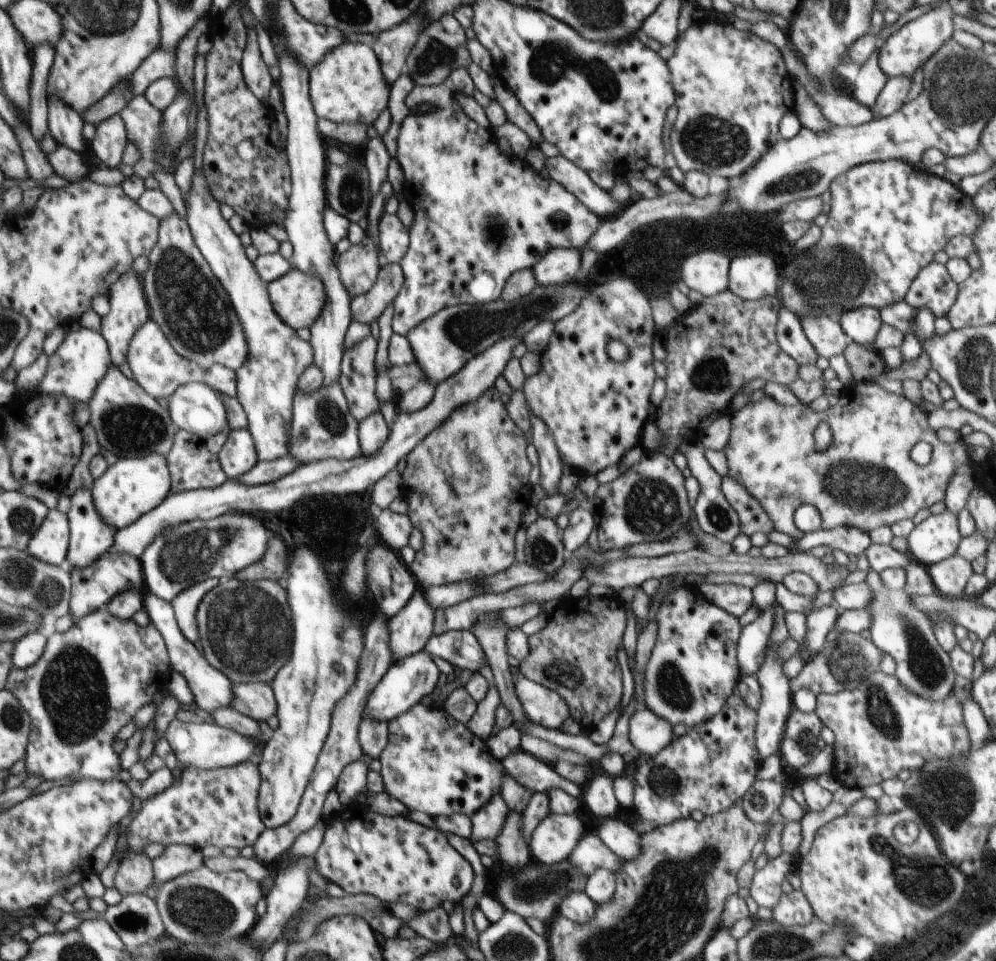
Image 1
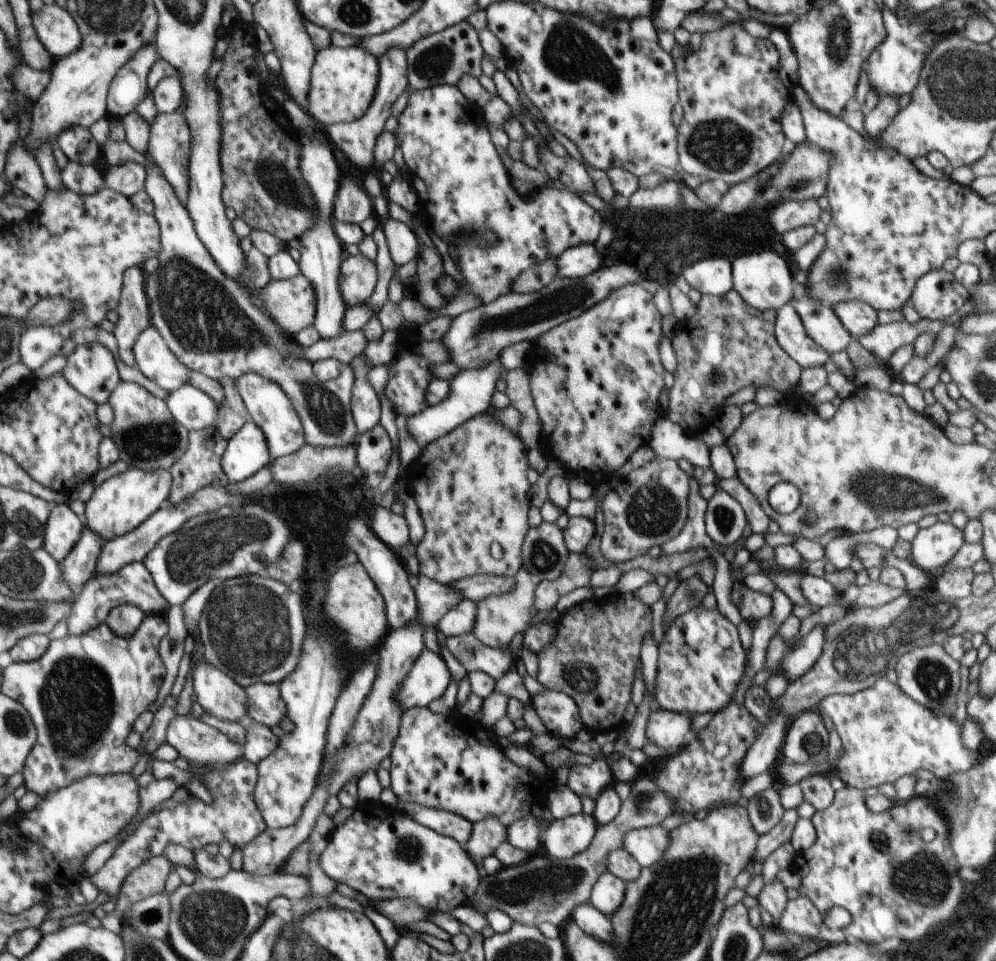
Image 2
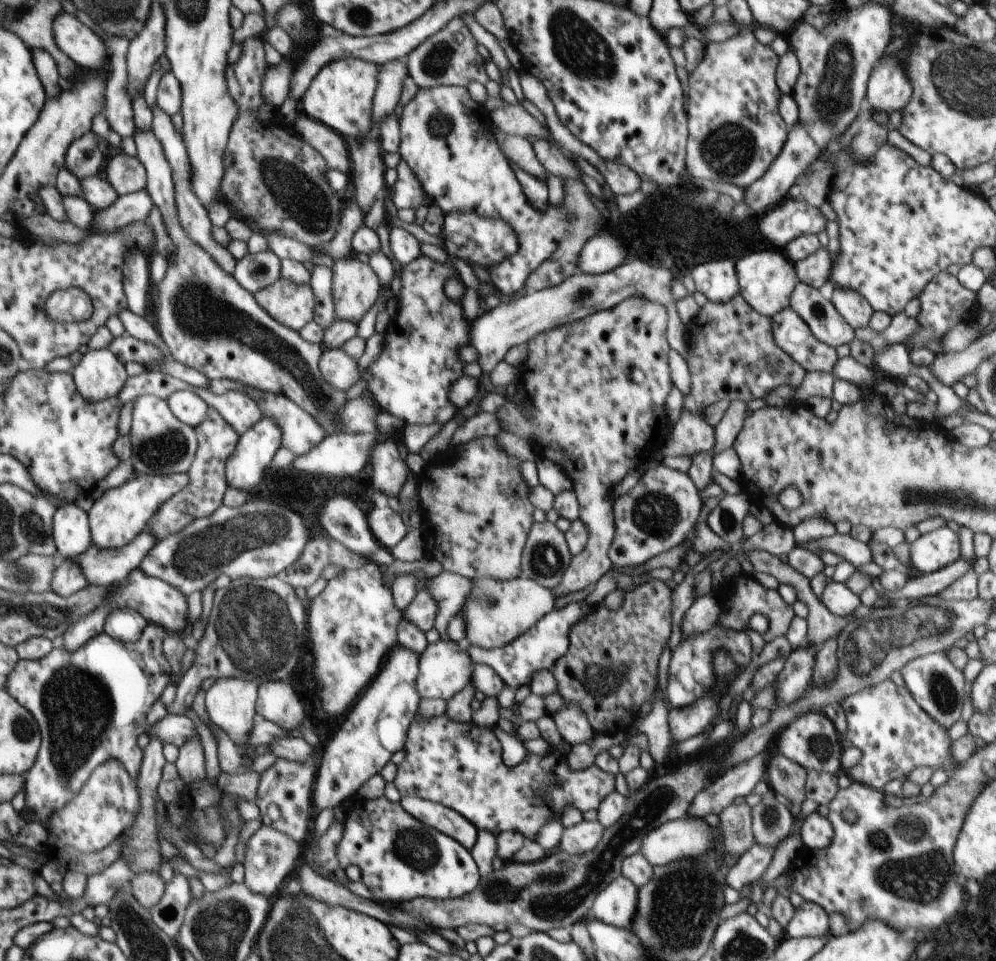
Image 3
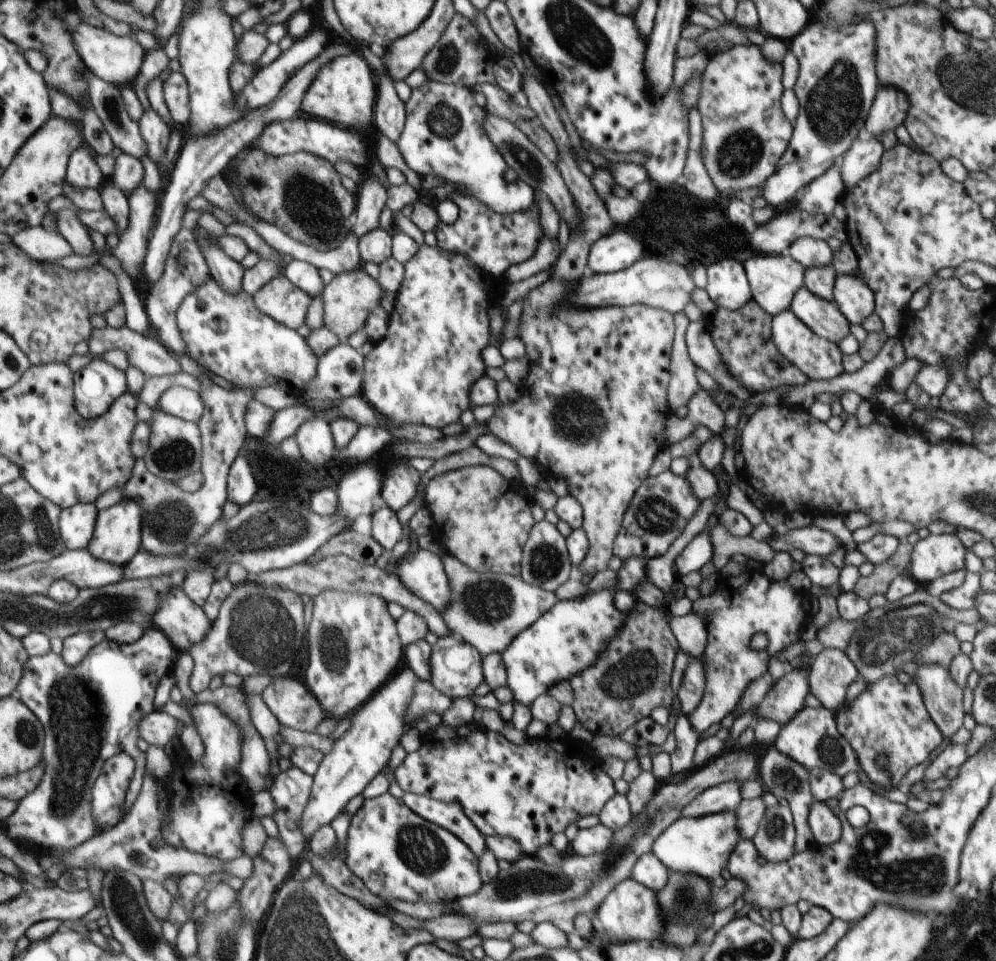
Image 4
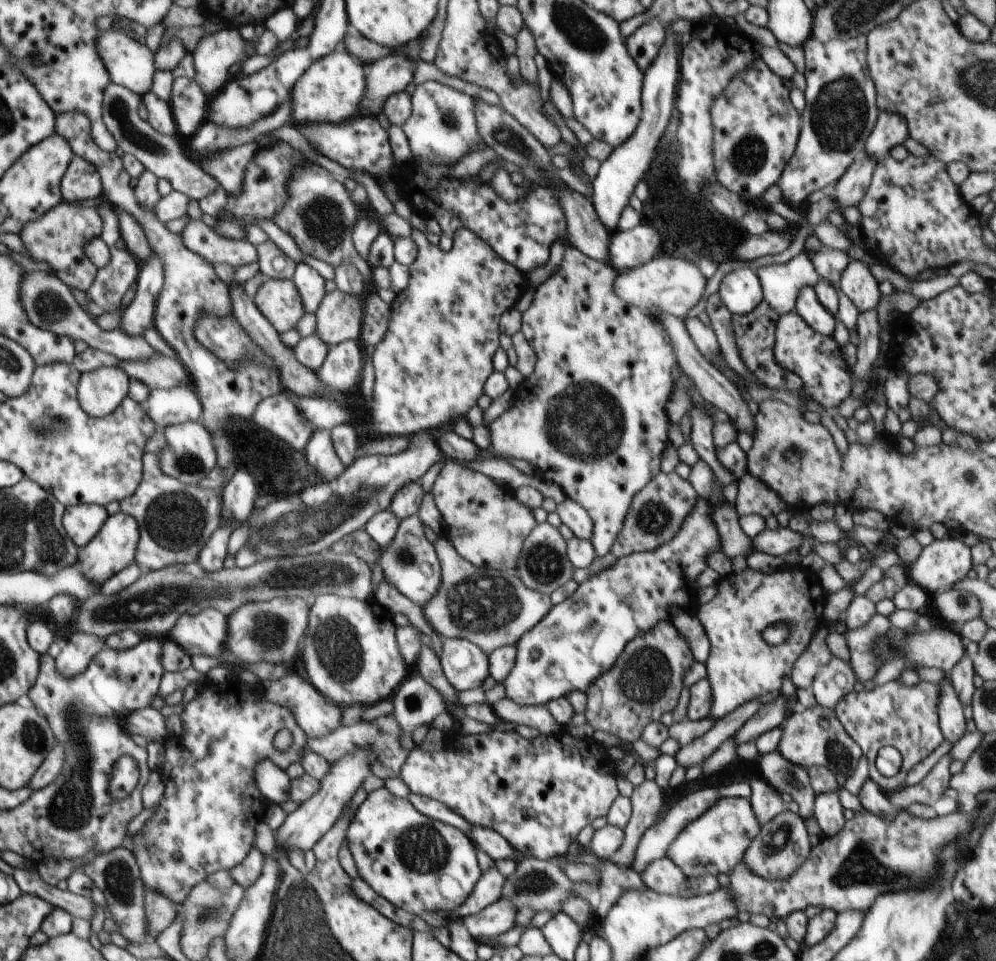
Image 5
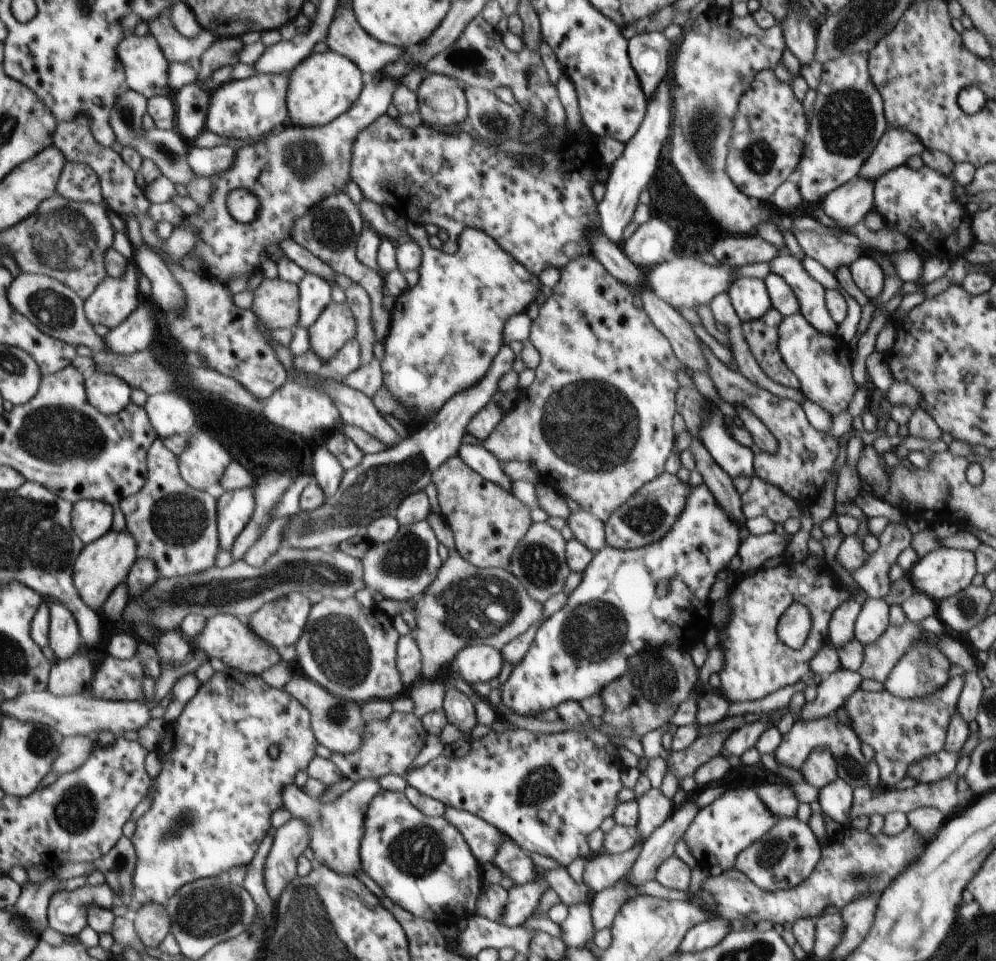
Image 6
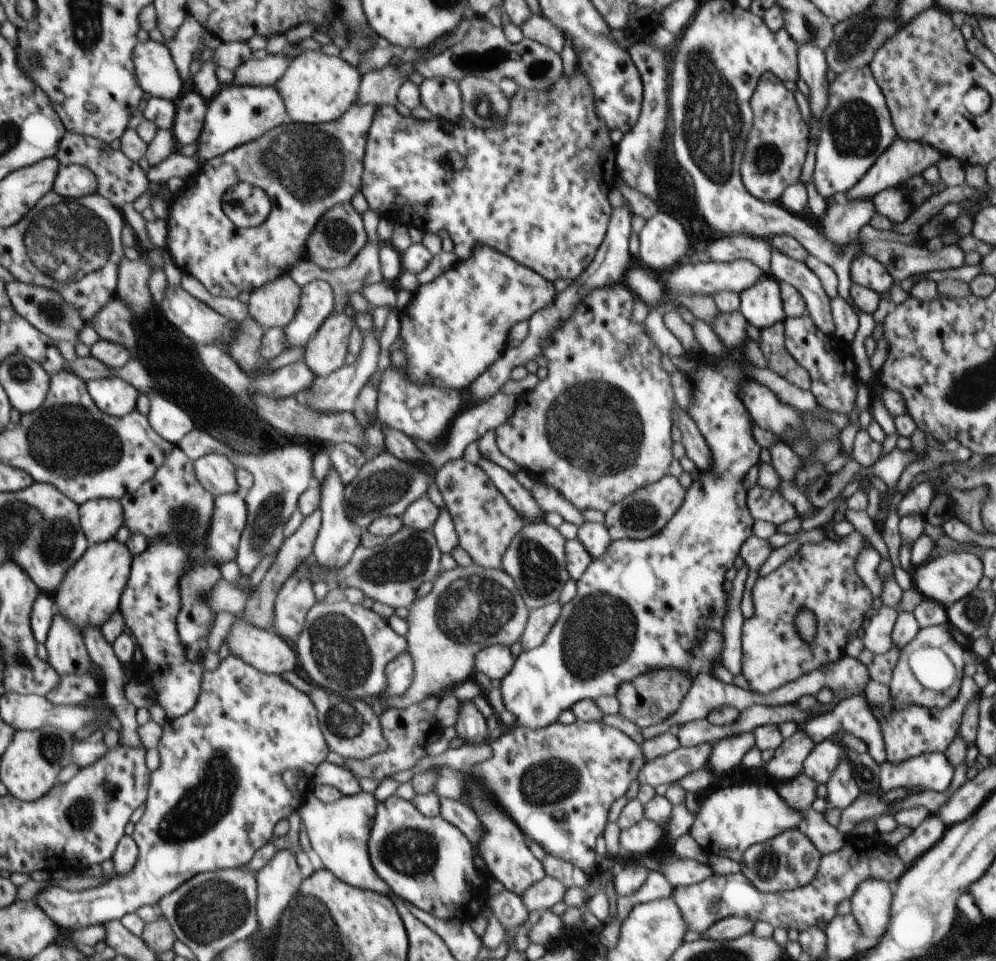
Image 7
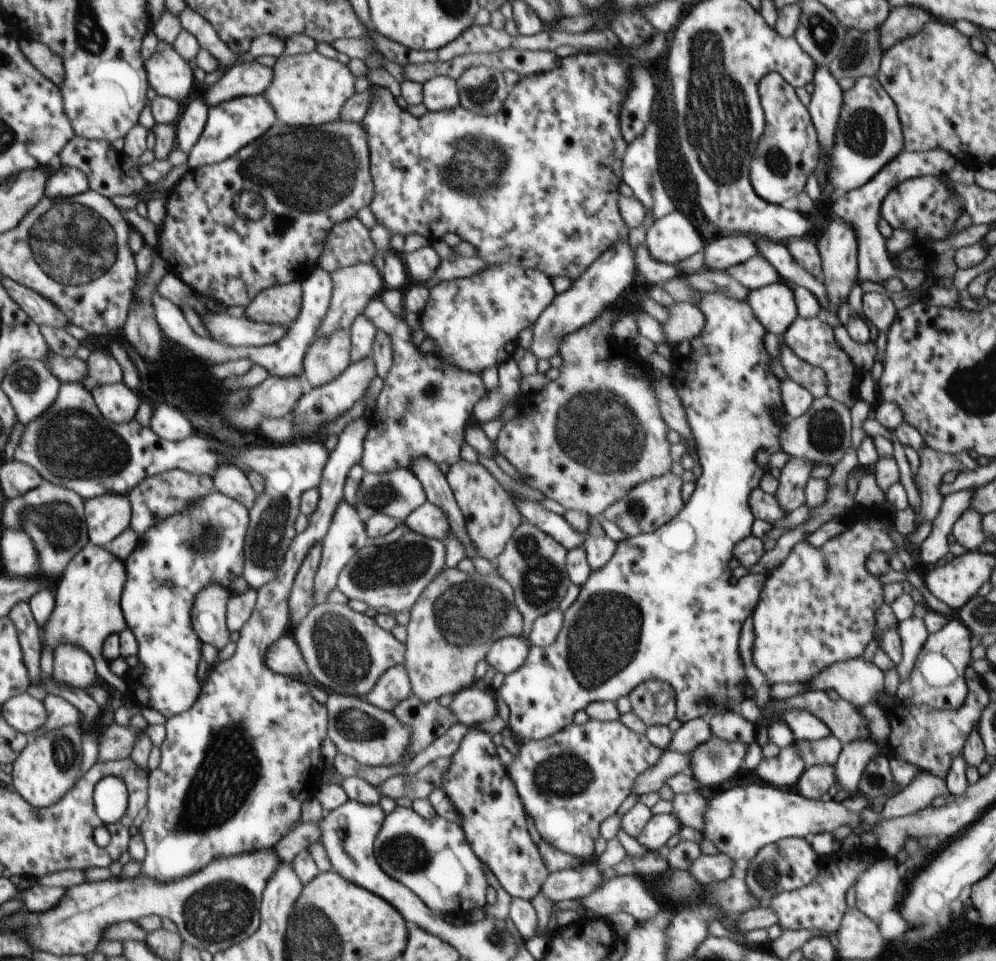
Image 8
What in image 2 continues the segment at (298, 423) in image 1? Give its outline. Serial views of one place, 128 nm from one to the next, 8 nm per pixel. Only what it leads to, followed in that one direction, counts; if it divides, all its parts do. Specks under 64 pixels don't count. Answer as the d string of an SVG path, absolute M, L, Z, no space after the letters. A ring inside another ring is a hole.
M147 150L144 154L147 156L147 163L144 166L146 171L144 190L151 196L154 205L152 215L158 221L161 232L161 247L156 256L160 266L154 272L146 274L145 282L152 326L159 330L181 362L194 372L198 371L217 381L222 377L237 379L243 374L256 373L278 383L302 421L303 433L308 445L343 447L356 443L359 434L351 413L352 387L355 379L353 366L341 363L341 375L322 382L314 374L312 361L299 359L292 354L299 348L294 336L288 334L253 301L252 294L244 285L220 270L207 246L204 246L202 239L196 234L194 220L187 208L179 201L174 187Z

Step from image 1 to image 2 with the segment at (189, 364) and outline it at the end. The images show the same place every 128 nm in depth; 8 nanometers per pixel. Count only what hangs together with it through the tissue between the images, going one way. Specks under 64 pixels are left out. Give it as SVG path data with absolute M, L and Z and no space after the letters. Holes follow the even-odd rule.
M154 326L138 335L132 350L140 372L168 393L174 392L190 378L192 370L172 352ZM222 377L220 382L225 393L223 401L217 406L216 430L228 441L252 420L252 416L234 385L234 379Z

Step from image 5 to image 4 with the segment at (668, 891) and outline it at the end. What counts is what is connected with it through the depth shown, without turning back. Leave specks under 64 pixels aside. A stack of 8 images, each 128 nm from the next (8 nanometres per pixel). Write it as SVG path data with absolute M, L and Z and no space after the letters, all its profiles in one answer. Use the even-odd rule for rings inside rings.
M652 852L643 854L631 870L631 878L656 893L669 881L669 868Z

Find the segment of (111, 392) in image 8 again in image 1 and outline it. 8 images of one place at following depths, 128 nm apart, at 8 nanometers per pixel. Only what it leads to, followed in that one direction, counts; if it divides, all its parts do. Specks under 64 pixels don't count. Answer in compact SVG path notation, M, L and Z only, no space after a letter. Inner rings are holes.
M75 325L70 328L70 334L65 337L56 353L49 356L47 374L36 391L49 397L68 397L88 404L92 402L97 386L103 381L111 365L114 364L107 339L99 331Z

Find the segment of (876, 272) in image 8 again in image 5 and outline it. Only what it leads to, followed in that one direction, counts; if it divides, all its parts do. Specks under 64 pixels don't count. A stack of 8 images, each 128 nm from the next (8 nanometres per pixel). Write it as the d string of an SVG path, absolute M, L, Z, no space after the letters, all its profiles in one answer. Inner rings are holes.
M879 112L876 124L865 144L864 152L874 160L887 157L898 144L904 144L909 137L909 130L905 118L887 113ZM852 259L838 284L860 313L876 309L881 295L879 283L868 267L863 261Z

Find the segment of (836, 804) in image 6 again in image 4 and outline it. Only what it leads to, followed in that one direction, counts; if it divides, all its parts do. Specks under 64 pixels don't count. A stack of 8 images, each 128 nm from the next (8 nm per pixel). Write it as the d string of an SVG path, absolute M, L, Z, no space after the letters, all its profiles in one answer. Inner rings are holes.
M813 801L809 810L809 825L815 836L815 844L831 845L840 840L841 820L824 801Z

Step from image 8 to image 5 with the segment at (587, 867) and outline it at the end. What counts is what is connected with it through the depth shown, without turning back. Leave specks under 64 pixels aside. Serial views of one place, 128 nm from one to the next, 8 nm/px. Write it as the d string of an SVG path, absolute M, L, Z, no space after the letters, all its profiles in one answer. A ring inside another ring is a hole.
M502 897L498 902L482 909L482 912L462 919L475 940L479 937L489 939L514 927L517 912L519 910L510 898Z

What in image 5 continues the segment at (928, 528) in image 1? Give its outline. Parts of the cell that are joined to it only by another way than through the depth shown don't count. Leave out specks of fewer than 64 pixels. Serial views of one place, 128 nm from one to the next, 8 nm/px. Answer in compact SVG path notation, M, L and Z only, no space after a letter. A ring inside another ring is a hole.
M952 534L943 539L936 539L929 546L925 546L920 556L908 566L908 578L933 594L952 589L961 580L964 580L973 568L971 548L964 541L962 536Z

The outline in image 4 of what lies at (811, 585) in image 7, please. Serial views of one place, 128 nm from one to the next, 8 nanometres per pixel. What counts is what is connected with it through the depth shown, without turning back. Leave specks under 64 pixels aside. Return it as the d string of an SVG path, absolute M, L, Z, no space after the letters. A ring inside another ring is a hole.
M748 570L734 579L721 578L714 592L693 602L692 611L708 620L707 646L701 658L706 670L706 689L700 704L686 715L698 734L710 726L719 726L747 696L748 684L768 673L768 660L800 641L800 630L810 620L802 606L803 597L786 580L770 582L762 572ZM757 633L768 636L766 649L750 648L750 640Z

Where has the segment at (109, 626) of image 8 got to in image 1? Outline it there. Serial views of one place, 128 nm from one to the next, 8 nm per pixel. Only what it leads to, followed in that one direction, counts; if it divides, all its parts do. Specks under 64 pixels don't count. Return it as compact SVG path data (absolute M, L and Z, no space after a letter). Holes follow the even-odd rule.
M156 453L138 458L119 459L93 482L91 490L98 514L106 524L115 528L116 532L126 529L144 514L150 513L152 508L156 508L168 496L172 482L170 475L167 458Z

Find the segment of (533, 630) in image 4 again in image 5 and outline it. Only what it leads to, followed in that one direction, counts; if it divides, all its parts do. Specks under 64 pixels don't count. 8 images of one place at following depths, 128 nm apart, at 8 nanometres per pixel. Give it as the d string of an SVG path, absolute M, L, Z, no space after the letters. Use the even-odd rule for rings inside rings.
M698 496L696 504L692 507L692 510L688 513L688 516L684 519L682 526L678 529L678 532L675 534L675 537L671 541L668 541L666 544L659 546L656 550L637 552L629 554L625 557L620 557L616 559L616 562L610 568L605 568L595 572L588 578L588 582L584 584L580 583L578 585L578 590L574 591L574 598L568 597L564 599L561 603L553 605L550 609L550 612L544 618L533 626L528 632L525 632L522 635L522 638L517 642L517 657L515 660L515 665L512 667L512 670L508 673L508 676L503 680L503 687L505 688L505 696L508 697L512 702L516 702L520 706L534 706L534 705L546 705L551 700L556 700L560 697L566 697L571 692L582 691L587 692L591 684L605 672L608 672L616 661L618 657L622 654L622 651L625 649L625 646L632 639L635 639L638 635L643 635L645 632L648 632L653 626L656 626L660 621L666 621L667 623L672 624L673 614L671 609L674 611L684 611L694 617L696 617L697 610L699 607L697 605L696 598L694 594L690 591L690 585L696 584L694 582L694 574L700 574L702 570L706 570L706 567L709 566L707 563L707 558L716 551L722 551L720 547L720 536L718 535L718 529L716 528L715 522L712 520L711 515L711 503L709 499L702 498ZM682 568L690 568L689 580L686 579L687 576L684 576L684 570ZM695 607L695 610L693 608Z

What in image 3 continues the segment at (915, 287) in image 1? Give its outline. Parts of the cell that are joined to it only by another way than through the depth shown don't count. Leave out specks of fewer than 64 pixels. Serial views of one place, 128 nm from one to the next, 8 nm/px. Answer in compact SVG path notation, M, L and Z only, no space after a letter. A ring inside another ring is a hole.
M942 271L932 278L919 294L918 300L920 300L921 310L915 319L919 322L920 328L905 340L904 345L910 351L928 349L935 355L942 353L941 338L946 336L946 332L956 326L960 320L965 320L964 316L968 312L972 312L974 306L978 306L976 293L962 286L955 276L946 271Z

